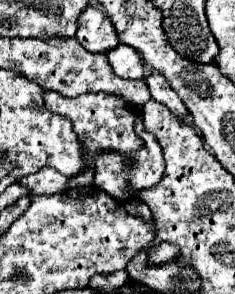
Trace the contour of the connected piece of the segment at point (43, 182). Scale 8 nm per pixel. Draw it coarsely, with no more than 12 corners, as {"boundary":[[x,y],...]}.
{"boundary":[[41,168],[21,178],[31,194],[59,194],[69,188],[67,176]]}

